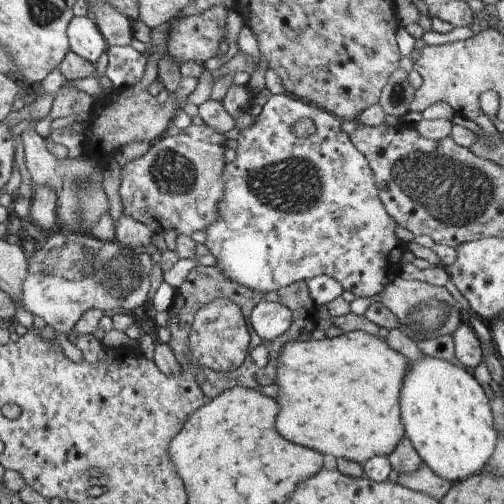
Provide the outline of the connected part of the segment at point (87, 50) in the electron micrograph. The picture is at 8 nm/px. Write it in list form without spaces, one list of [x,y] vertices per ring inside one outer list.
[[[75,16],[70,21],[68,37],[69,50],[93,63],[108,49],[103,34],[87,16]]]

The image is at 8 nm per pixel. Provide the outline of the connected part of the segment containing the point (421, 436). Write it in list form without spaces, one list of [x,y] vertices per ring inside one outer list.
[[[431,356],[412,361],[400,390],[400,412],[405,436],[410,438],[423,463],[451,484],[483,471],[494,454],[499,432],[494,426],[490,400],[474,375],[462,366]]]

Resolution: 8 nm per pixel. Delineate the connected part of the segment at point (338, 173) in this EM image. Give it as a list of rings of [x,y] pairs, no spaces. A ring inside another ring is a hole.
[[[283,92],[272,94],[264,104],[260,114],[258,114],[256,122],[250,128],[234,132],[233,148],[236,151],[236,158],[230,164],[226,164],[225,169],[222,170],[224,196],[222,196],[222,202],[218,204],[216,212],[218,220],[212,222],[206,230],[203,230],[206,233],[206,242],[204,242],[206,248],[210,250],[210,254],[214,254],[217,266],[232,282],[238,282],[238,284],[242,284],[250,290],[258,290],[258,292],[264,294],[272,292],[272,290],[278,290],[282,286],[288,286],[296,281],[308,281],[318,275],[328,275],[330,278],[338,280],[342,284],[342,288],[350,290],[354,296],[368,298],[375,294],[381,294],[389,282],[400,276],[401,258],[403,252],[407,249],[406,244],[402,243],[396,236],[397,222],[386,212],[386,208],[380,200],[378,188],[376,188],[374,182],[374,175],[366,156],[356,150],[350,136],[342,130],[342,123],[341,119],[330,114],[327,110]],[[302,119],[312,120],[315,125],[314,134],[310,134],[308,138],[300,138],[292,132],[292,126]]]

